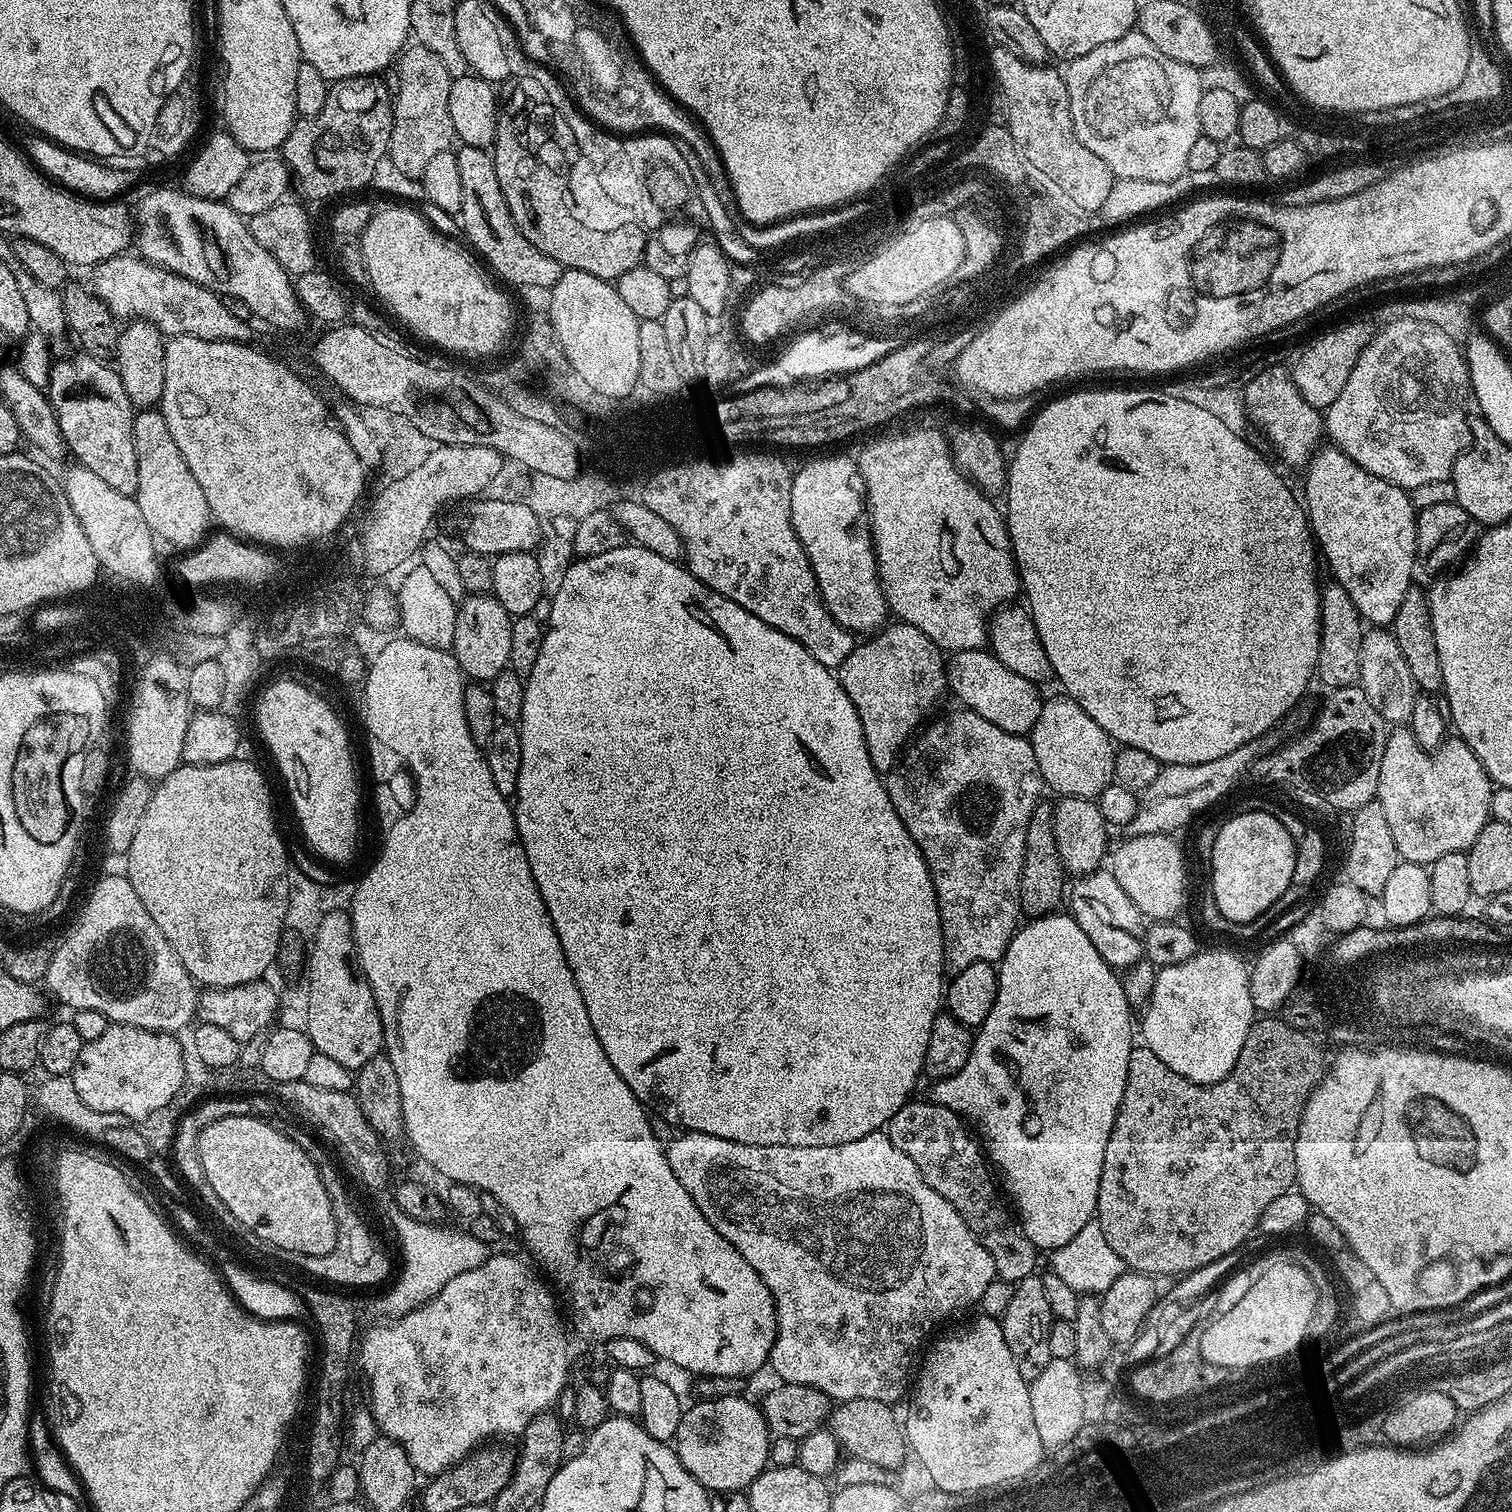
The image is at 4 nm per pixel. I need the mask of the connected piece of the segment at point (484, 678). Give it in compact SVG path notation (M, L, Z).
M468 594L459 601L454 618L454 642L451 653L465 677L472 682L491 682L508 668L510 630L513 617L491 594Z

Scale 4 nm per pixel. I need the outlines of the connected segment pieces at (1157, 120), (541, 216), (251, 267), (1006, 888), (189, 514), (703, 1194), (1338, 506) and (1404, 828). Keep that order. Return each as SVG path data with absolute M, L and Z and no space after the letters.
M1139 30L1128 32L1118 42L1106 42L1106 46L1098 46L1098 50L1090 50L1090 54L1082 54L1078 58L1067 61L1062 75L1066 82L1066 94L1070 94L1070 118L1074 126L1074 134L1078 134L1078 142L1086 146L1086 150L1094 150L1106 166L1110 166L1113 177L1122 180L1145 180L1146 182L1170 182L1188 172L1187 159L1194 142L1200 137L1200 123L1198 122L1198 101L1201 100L1206 84L1200 81L1201 69L1191 68L1189 64L1174 62L1174 58L1166 58L1150 38L1146 38Z
M497 126L494 159L498 170L498 186L502 186L506 206L510 206L510 214L518 230L535 248L554 258L561 269L582 270L586 274L594 274L594 278L609 282L615 282L622 274L626 274L626 270L637 268L644 258L646 234L610 233L610 238L584 236L584 232L580 232L580 224L576 224L576 220L568 220L567 206L562 208L562 192L556 196L556 186L552 186L552 178L558 174L569 175L569 162L546 158L546 166L536 170L534 164L538 162L534 162L534 154L530 155L530 162L522 162L524 158L520 156L522 152L518 150L515 133L506 127Z
M160 188L157 192L152 192L149 196L144 196L140 200L140 205L134 208L134 248L143 259L148 260L152 264L159 264L162 268L167 268L169 272L184 276L187 280L193 280L195 284L202 284L214 293L223 296L236 296L242 302L246 302L249 313L253 317L255 315L260 320L265 320L272 328L281 328L284 332L292 332L295 328L300 328L306 321L306 313L304 305L300 303L299 296L296 295L296 285L293 277L289 276L287 270L278 262L278 258L274 258L274 254L270 254L270 250L266 250L266 246L261 246L254 238L249 221L245 217L236 213L231 206L224 200L207 200L206 198L198 198L191 196L186 190L176 188Z
M970 710L959 711L953 716L944 716L941 720L934 721L935 719L933 719L911 741L903 759L883 777L884 789L898 814L898 818L902 818L902 826L906 826L910 838L914 838L918 850L922 850L922 858L928 867L940 911L940 925L944 939L944 963L952 970L965 968L974 962L999 965L1000 959L1006 954L1008 944L1012 941L1012 935L1016 932L1018 921L1022 916L1020 911L1020 875L1022 874L1022 858L1026 850L1026 826L1030 822L1032 811L1036 809L1037 803L1041 799L1040 788L1042 789L1038 758L1034 758L1031 739L1015 736L998 726L994 726L994 722L986 722L986 718L982 718L982 714L974 714Z
M157 409L139 411L134 417L133 436L138 462L135 497L146 526L150 526L157 541L164 543L165 540L182 550L195 549L205 539L210 525L206 494L202 494L202 486L190 474L190 466L186 466L186 458L182 458L181 450L175 445L164 416Z
M684 1130L666 1145L666 1151L674 1178L678 1178L686 1194L694 1198L694 1206L706 1214L706 1222L710 1222L710 1226L714 1226L714 1230L718 1230L718 1234L722 1234L722 1238L726 1238L726 1242L730 1242L730 1246L734 1246L734 1250L738 1250L738 1254L742 1254L742 1258L754 1266L762 1282L766 1282L776 1304L776 1341L772 1347L770 1368L780 1375L779 1379L785 1384L814 1386L833 1402L874 1398L874 1402L895 1405L896 1400L905 1399L913 1383L918 1357L929 1343L928 1335L955 1312L971 1304L972 1307L979 1305L982 1290L986 1290L986 1286L997 1279L994 1258L990 1258L986 1246L982 1246L966 1222L962 1222L958 1210L954 1210L954 1206L950 1206L950 1202L946 1202L938 1190L925 1182L918 1166L914 1166L914 1162L910 1162L910 1158L902 1154L894 1142L890 1142L887 1131L871 1132L842 1146L762 1146Z
M1335 446L1327 447L1321 447L1312 453L1312 458L1306 465L1308 473L1304 476L1304 496L1302 492L1302 503L1308 513L1308 522L1315 543L1318 545L1319 555L1322 557L1323 563L1324 560L1328 563L1328 568L1332 571L1331 579L1340 584L1342 590L1346 590L1346 594L1350 594L1350 599L1354 601L1354 606L1358 606L1358 614L1361 620L1372 626L1391 625L1394 614L1398 614L1398 606L1402 606L1402 598L1406 598L1406 590L1413 587L1412 571L1418 568L1418 557L1416 555L1416 517L1418 510L1412 505L1412 497L1405 489L1394 486L1390 482L1386 482L1382 478L1362 470L1362 466L1358 466L1358 462L1351 460L1340 448Z
M1407 727L1389 731L1376 799L1386 813L1397 857L1431 866L1442 854L1467 852L1492 815L1493 787L1482 762L1464 740L1448 738L1436 751L1428 752L1418 746Z

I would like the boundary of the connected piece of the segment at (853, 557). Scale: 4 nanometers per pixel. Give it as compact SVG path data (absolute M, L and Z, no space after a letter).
M820 456L795 469L790 490L790 514L794 530L806 550L828 613L853 634L875 633L885 627L890 616L880 578L876 574L876 552L872 549L872 533L865 512L864 483L860 465L853 457L851 460L848 456Z

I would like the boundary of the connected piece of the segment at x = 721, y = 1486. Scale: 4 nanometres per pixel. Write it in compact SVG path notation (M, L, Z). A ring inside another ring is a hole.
M747 1395L727 1396L717 1400L697 1399L696 1404L689 1403L682 1414L682 1422L678 1422L678 1434L674 1441L676 1457L686 1466L688 1473L709 1493L744 1492L762 1474L768 1463L768 1446L770 1433L768 1423L759 1403L751 1404Z

